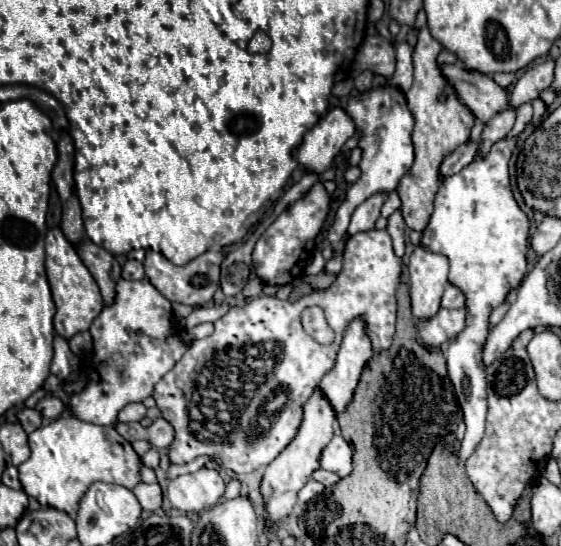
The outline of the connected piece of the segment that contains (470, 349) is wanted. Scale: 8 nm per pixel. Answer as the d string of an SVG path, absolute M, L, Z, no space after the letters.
M517 139L497 141L491 147L487 159L475 157L461 173L447 177L435 197L435 209L431 213L429 225L423 231L421 245L427 251L441 253L449 259L448 281L463 289L467 295L467 327L451 341L447 351L447 371L455 387L459 407L463 411L463 421L467 425L465 437L461 441L459 459L467 461L477 449L485 433L487 415L487 381L485 367L481 363L481 347L487 339L489 313L499 307L511 285L519 285L527 273L527 245L529 245L529 219L517 207L513 193L509 189L509 159L515 149Z

